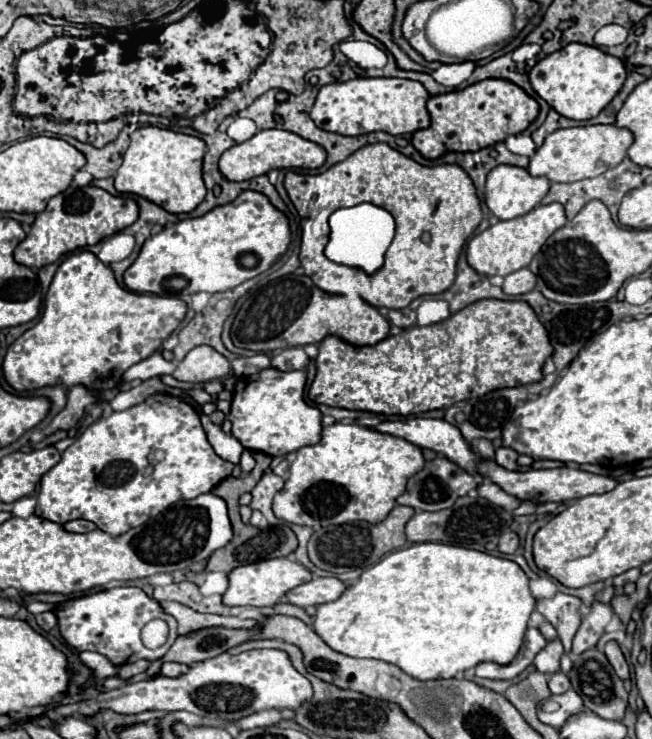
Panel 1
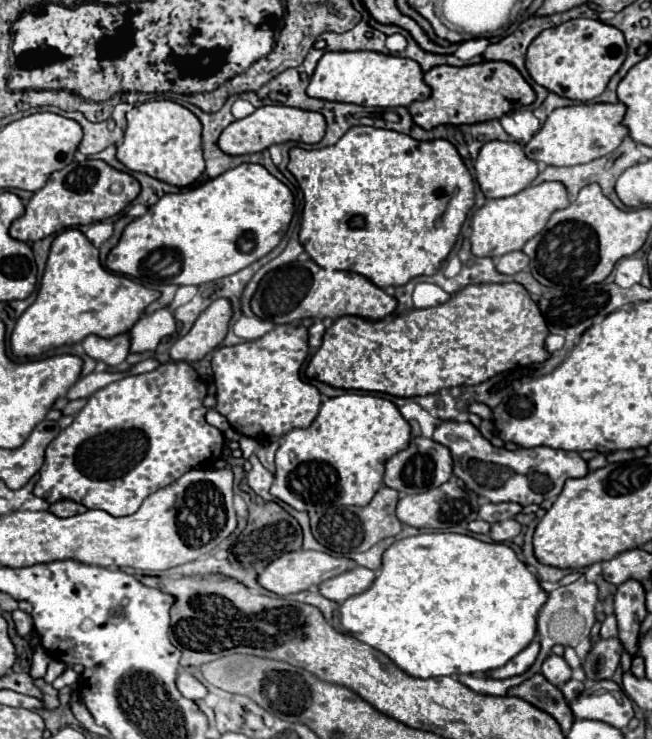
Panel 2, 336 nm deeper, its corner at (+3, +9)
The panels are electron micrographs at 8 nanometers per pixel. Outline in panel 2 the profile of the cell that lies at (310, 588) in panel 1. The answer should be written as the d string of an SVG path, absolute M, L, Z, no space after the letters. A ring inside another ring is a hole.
M353 568L353 570L347 570L335 578L329 578L325 582L319 584L319 594L341 604L345 602L349 596L355 596L359 592L365 592L371 582L375 580L375 572L373 570L367 570L367 568Z

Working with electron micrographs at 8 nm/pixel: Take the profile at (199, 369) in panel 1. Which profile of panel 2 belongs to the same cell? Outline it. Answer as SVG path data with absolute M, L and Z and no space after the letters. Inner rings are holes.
M221 298L215 300L193 324L189 334L179 338L169 354L173 360L181 362L199 362L209 352L219 348L227 336L227 326L231 320L231 304L229 300Z

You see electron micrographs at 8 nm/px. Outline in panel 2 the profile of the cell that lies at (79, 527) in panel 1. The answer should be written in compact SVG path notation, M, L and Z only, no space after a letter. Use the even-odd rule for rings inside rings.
M71 500L55 502L55 504L51 504L51 508L49 508L49 512L53 512L53 514L59 516L59 518L69 518L69 516L81 514L81 512L85 512L85 510L87 510L85 506L81 506L81 504L77 504L77 502L71 502Z

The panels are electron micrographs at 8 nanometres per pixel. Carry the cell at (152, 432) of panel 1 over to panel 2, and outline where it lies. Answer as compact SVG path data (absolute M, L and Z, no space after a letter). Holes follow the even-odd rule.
M187 362L161 364L153 372L127 376L101 388L87 400L73 424L61 430L61 434L47 446L45 462L33 494L49 504L73 500L85 508L105 510L111 516L135 514L149 494L173 484L193 468L211 468L221 458L225 438L215 426L205 422L205 396L207 384Z

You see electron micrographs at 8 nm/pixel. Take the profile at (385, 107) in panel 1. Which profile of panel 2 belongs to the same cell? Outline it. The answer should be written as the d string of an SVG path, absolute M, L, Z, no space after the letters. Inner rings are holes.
M359 50L359 52L323 54L307 86L307 94L311 98L329 100L329 102L395 108L395 106L409 106L417 100L427 100L431 90L423 82L423 70L415 60Z

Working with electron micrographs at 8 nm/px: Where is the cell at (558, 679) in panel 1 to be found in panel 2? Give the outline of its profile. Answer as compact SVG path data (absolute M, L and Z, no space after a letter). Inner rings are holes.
M569 680L569 682L565 682L565 684L561 686L561 692L563 692L563 696L567 698L567 702L571 702L571 700L581 692L579 686L581 686L579 680Z

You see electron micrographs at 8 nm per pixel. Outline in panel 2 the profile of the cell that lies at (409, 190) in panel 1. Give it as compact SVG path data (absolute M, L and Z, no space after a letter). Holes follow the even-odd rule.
M353 126L337 144L327 146L327 148L315 148L315 150L305 150L305 148L291 148L289 152L289 164L287 170L295 176L295 180L299 182L303 196L305 196L305 206L303 206L303 218L301 218L301 232L299 232L299 240L303 244L303 248L307 250L307 254L311 256L311 260L325 268L325 270L347 270L347 272L357 272L361 276L365 276L367 280L371 280L375 286L379 288L391 288L391 286L403 286L407 284L411 278L421 276L421 274L435 274L443 260L449 256L453 244L457 242L457 236L461 232L461 226L469 214L469 210L475 204L475 184L473 178L469 174L469 170L465 168L459 152L455 150L455 146L447 140L431 140L431 142L419 142L413 140L407 134L399 134L393 130L381 130L381 128L371 128L371 126ZM359 214L365 218L365 228L349 228L347 220Z

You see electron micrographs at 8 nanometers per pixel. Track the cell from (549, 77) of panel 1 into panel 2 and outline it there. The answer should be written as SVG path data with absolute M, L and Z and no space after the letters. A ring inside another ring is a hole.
M575 18L561 26L543 30L529 46L525 66L531 78L549 92L577 102L591 102L605 90L611 76L621 68L625 50L625 38L617 28L599 20Z

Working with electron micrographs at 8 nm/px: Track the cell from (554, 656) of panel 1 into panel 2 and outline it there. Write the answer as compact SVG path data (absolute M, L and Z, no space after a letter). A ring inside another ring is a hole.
M549 654L547 660L543 662L541 674L543 674L551 684L555 684L557 688L561 688L561 686L571 678L571 668L567 666L567 662L565 662L561 656Z

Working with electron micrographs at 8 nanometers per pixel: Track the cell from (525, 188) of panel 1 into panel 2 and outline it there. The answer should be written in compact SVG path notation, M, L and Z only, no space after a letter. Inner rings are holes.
M499 140L487 142L479 150L479 156L477 156L477 162L475 162L475 176L477 176L477 182L479 182L485 198L513 196L513 194L525 190L537 178L537 174L539 174L537 162L529 160L525 156L521 144L517 144L517 142L499 142Z

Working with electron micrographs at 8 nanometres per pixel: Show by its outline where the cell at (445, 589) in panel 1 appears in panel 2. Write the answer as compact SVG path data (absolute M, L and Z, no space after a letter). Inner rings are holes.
M423 532L397 540L383 552L383 564L377 574L379 578L365 592L339 604L331 626L381 650L415 678L475 674L507 664L533 640L537 612L547 600L535 574L517 560L507 544L487 544L465 534Z

